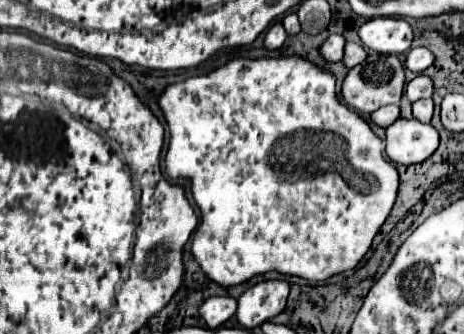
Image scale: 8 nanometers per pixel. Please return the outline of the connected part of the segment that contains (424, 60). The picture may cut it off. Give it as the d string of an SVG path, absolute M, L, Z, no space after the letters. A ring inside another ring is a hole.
M424 47L410 49L408 55L406 55L406 69L414 71L414 73L422 73L432 63L434 63L434 55L428 49L424 49Z

